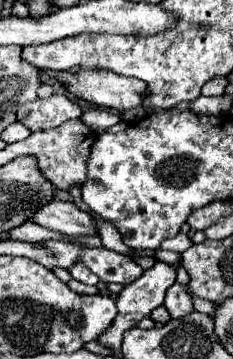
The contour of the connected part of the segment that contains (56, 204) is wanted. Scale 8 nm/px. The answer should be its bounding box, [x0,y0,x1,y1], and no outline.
[31,201,95,237]

